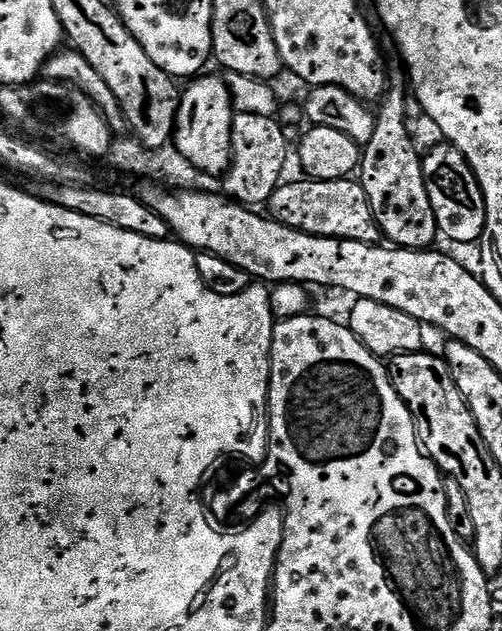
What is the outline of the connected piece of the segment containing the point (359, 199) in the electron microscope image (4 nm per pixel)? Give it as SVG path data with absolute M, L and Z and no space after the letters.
M302 180L289 183L287 181L276 187L265 204L270 220L318 237L336 237L342 241L356 241L366 245L376 244L380 240L379 225L375 222L369 199L358 180Z

